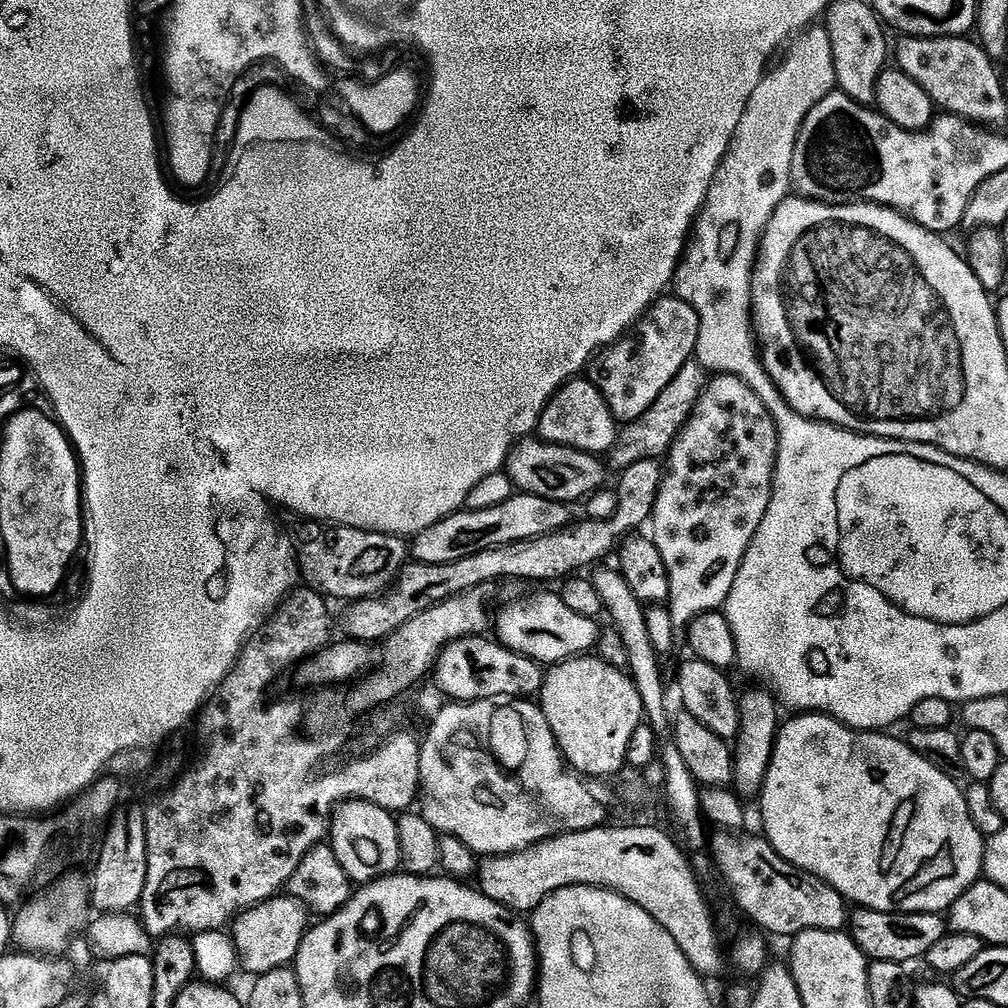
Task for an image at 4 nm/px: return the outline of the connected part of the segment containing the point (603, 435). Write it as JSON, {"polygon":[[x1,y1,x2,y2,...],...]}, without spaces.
{"polygon":[[573,378,552,395,552,400,544,407,538,425,539,439,547,444,561,444,567,448,577,448,579,452,611,453,618,435,618,421,610,410,606,398,599,387,585,378]]}

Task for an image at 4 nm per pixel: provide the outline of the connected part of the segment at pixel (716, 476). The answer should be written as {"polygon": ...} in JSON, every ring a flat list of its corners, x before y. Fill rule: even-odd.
{"polygon":[[716,374,711,379,705,383,699,400,692,407,691,416,676,436,675,442,672,443,670,455,667,457,668,464,666,460,666,471,660,482,660,493,650,521,650,529,652,528,650,539,658,546,658,554,662,554,662,562,666,566,666,574,670,582,670,594,666,607,672,616,672,624,678,630,687,629,688,625,693,620,697,620,703,612,723,609,726,598,734,586,734,578,742,566,742,558,768,509,768,503,772,497,772,474,776,469,776,445,778,443,776,424,772,421,772,415,768,413,762,400,758,398,758,394,754,394,754,390,750,390,750,386,746,386,746,382,742,382,736,376]]}

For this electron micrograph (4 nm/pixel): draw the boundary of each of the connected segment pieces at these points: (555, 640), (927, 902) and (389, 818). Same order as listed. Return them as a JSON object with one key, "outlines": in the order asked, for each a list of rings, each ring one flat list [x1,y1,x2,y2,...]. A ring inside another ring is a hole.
{"outlines":[[[559,595,540,596,529,604,522,604,509,607,505,611,508,613,498,624,498,640,505,648,528,656,541,666,555,666,563,660,591,653,595,649,592,647,600,636,599,630,596,629,597,621,570,609]],[[796,714,793,720,785,719,776,734,776,745,770,758,768,773,764,775,764,786,760,789,758,803,760,816,764,819,763,835,773,850,786,862,796,868,816,876,825,884,829,884,845,901,851,902,860,908,873,908,875,912,934,912,944,914,949,911,952,903,981,879,984,871,985,837,974,826,970,818,970,810,966,806,966,798,962,788,956,785,953,777,942,774,926,758,918,755,903,739,895,740,880,730,857,730,848,725,833,720,823,714]],[[350,800,335,809,330,821,330,846,334,850,342,870,346,870,348,879,360,886,393,875,402,864,400,830,397,817,393,813,387,812,385,808,367,804,365,800]]]}

